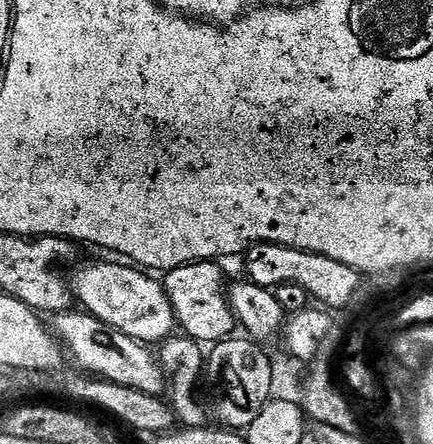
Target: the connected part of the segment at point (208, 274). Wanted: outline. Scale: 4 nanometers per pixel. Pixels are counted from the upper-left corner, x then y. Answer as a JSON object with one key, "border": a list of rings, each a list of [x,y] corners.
{"border":[[[204,261],[202,263],[190,263],[184,267],[178,267],[166,272],[162,285],[167,290],[169,301],[173,305],[173,313],[178,330],[188,339],[194,339],[200,345],[222,344],[231,335],[231,330],[236,330],[237,320],[231,311],[231,302],[227,299],[225,282],[223,283],[223,271],[218,262]]]}

